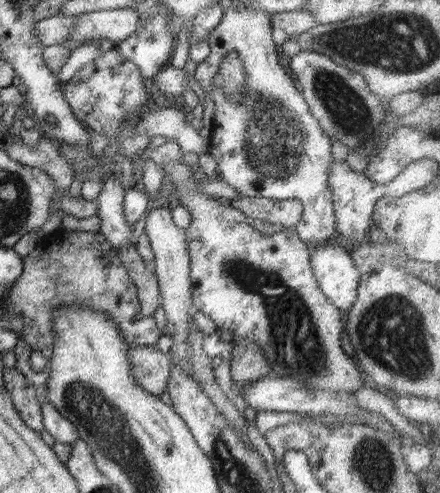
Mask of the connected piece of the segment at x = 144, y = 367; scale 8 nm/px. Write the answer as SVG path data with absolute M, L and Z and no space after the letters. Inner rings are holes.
M157 346L130 347L128 351L131 375L150 394L166 392L173 365L171 355Z

